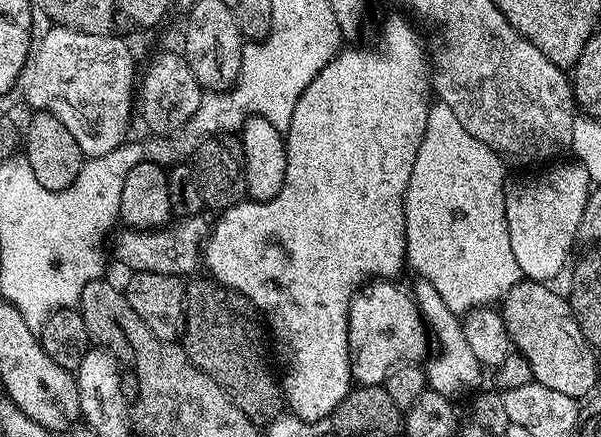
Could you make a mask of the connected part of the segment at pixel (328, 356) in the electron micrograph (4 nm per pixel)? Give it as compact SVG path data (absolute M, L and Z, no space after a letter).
M405 16L402 17L390 17L383 23L382 42L379 43L378 49L343 48L314 76L312 83L308 83L308 87L300 95L296 103L296 111L292 111L290 125L284 131L288 167L280 191L267 201L247 199L231 209L221 210L217 214L218 222L216 220L213 222L204 246L204 269L211 273L207 274L217 284L234 289L249 299L254 304L254 308L264 314L268 325L270 320L275 335L286 344L286 349L290 352L290 370L280 377L284 405L291 414L302 420L318 420L321 417L331 416L334 408L350 394L352 388L350 344L346 334L348 331L346 316L350 310L350 298L359 287L367 284L368 279L397 278L396 275L401 271L402 265L404 269L407 264L406 220L404 219L406 192L408 183L412 179L412 167L416 163L420 143L424 139L428 111L432 104L432 65L428 60L428 49L422 46L417 31L409 25L411 22Z

